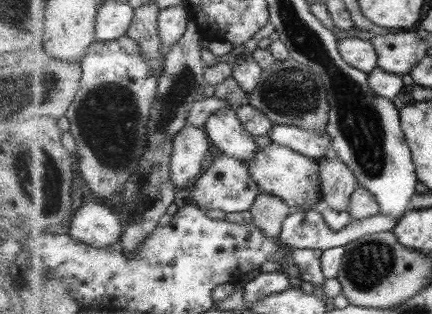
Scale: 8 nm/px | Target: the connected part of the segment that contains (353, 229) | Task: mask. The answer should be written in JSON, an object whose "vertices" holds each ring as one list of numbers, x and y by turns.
{"vertices":[[300,210,293,211,291,215,286,219,283,226,283,231,280,236,282,244,296,249,312,248,314,250,320,249,325,251,329,248,345,247,346,245,365,237,366,235,378,232,390,232,396,228,399,220,390,217,390,215,384,215,384,213,377,214,376,216,369,216,368,218,355,219,348,226,342,230,334,230,323,217,321,210,310,210,310,212,302,212]]}

